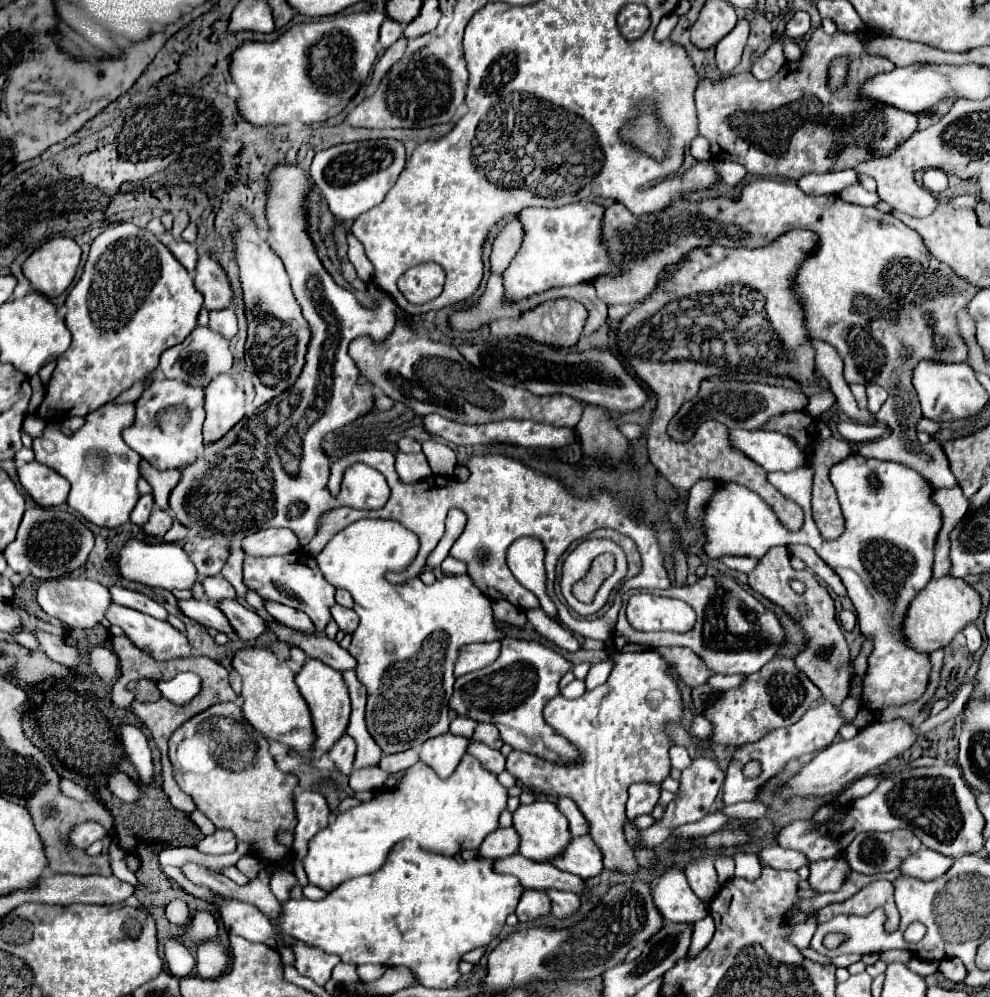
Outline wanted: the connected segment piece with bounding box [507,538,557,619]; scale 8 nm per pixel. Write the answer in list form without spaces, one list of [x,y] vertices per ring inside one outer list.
[[[519,538],[509,546],[507,552],[507,564],[513,576],[538,597],[543,611],[555,619],[557,608],[545,590],[547,578],[543,558],[545,548],[537,538]]]

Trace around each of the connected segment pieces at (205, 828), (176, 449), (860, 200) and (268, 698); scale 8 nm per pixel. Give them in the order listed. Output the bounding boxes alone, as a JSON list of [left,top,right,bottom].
[[191,810,215,836],[123,378,205,468],[839,184,880,206],[231,646,315,752]]

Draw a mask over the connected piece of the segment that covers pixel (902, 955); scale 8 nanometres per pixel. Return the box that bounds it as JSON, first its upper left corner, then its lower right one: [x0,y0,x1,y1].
[879,950,912,964]

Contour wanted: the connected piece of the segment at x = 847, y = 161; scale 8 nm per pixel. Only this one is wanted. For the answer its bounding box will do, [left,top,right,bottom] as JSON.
[695,28,917,180]

